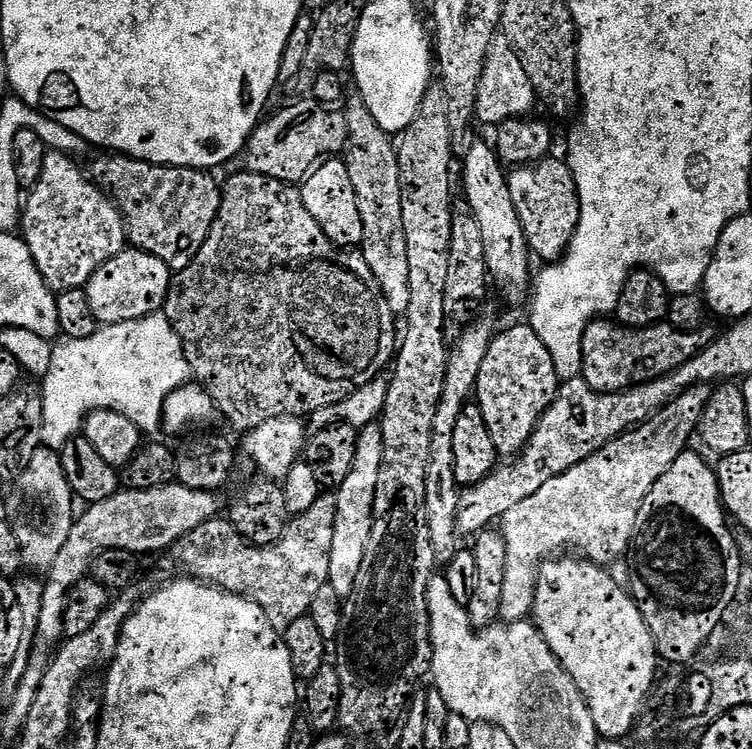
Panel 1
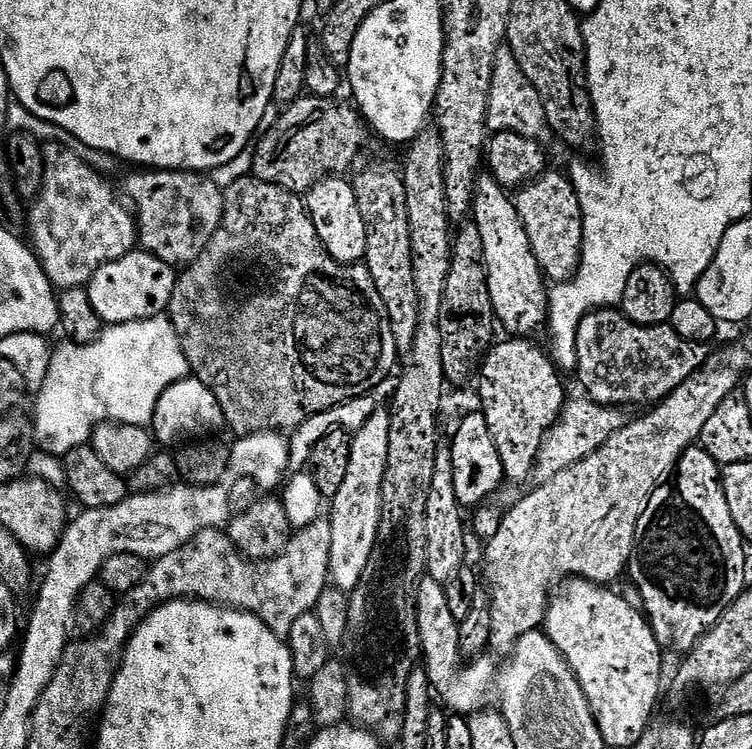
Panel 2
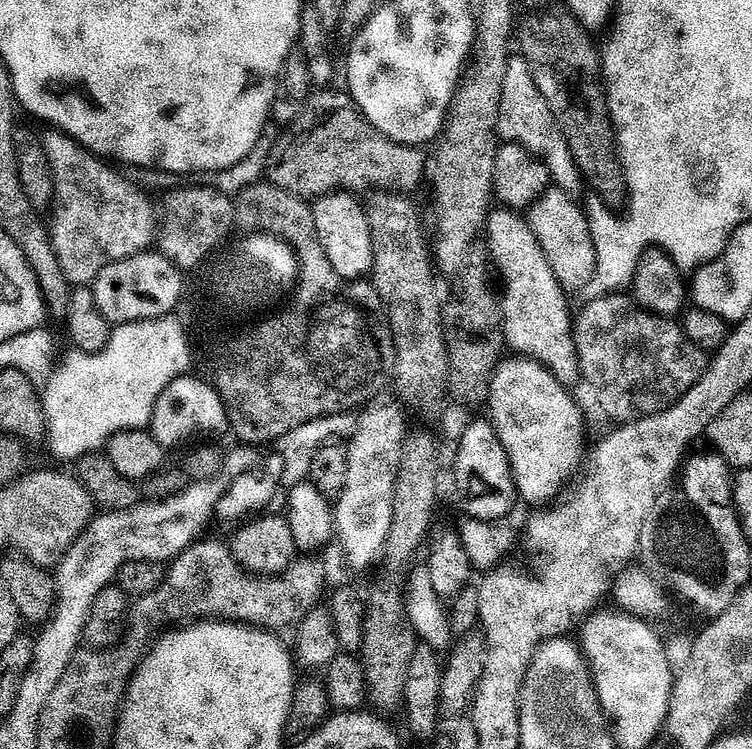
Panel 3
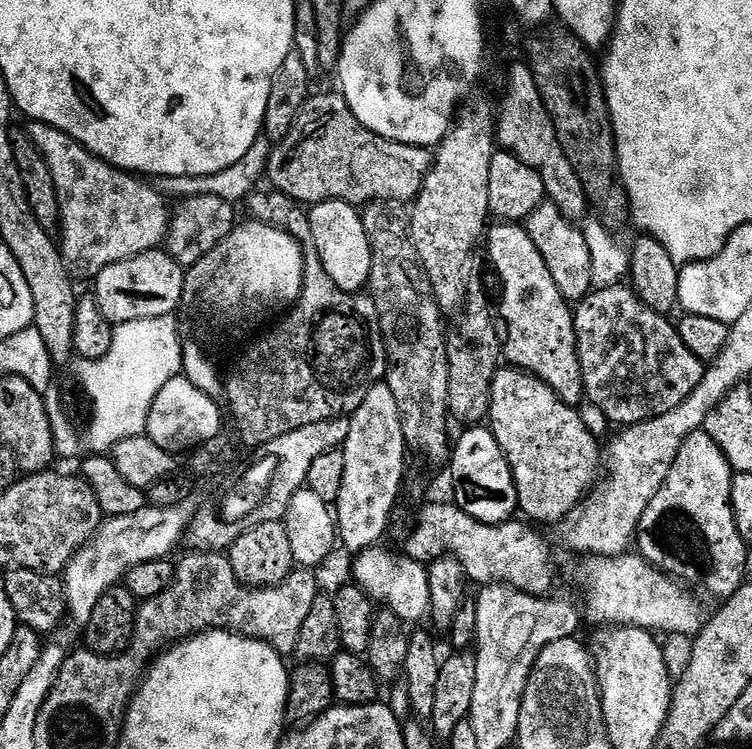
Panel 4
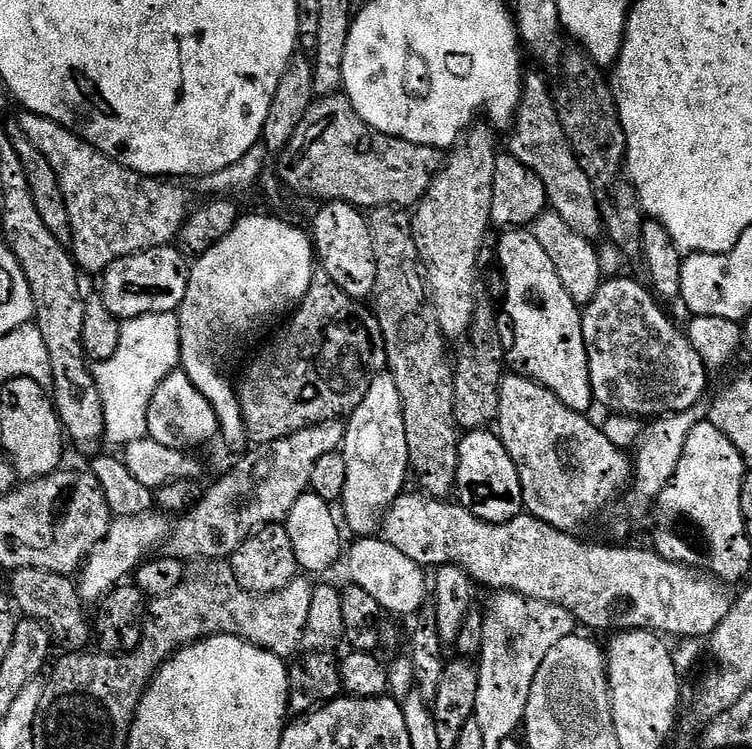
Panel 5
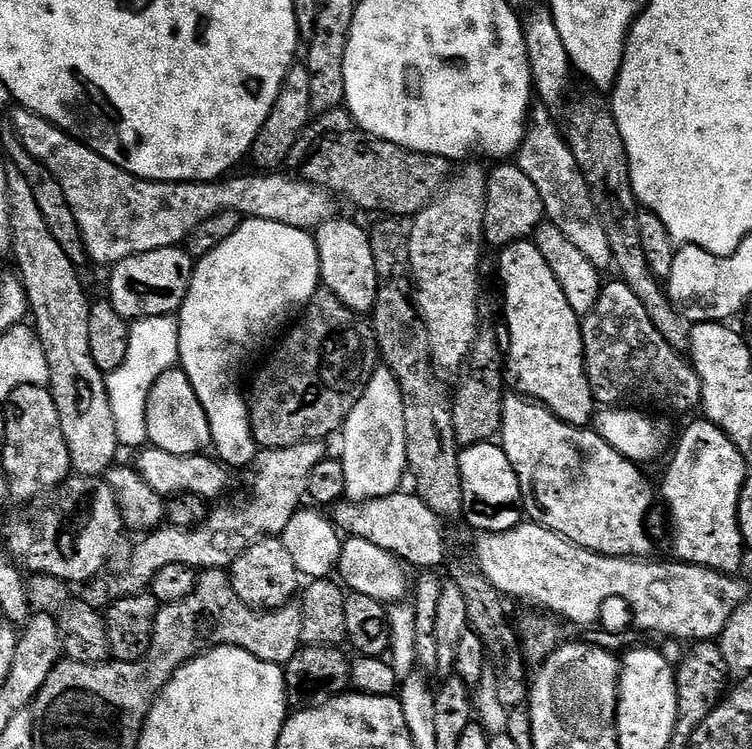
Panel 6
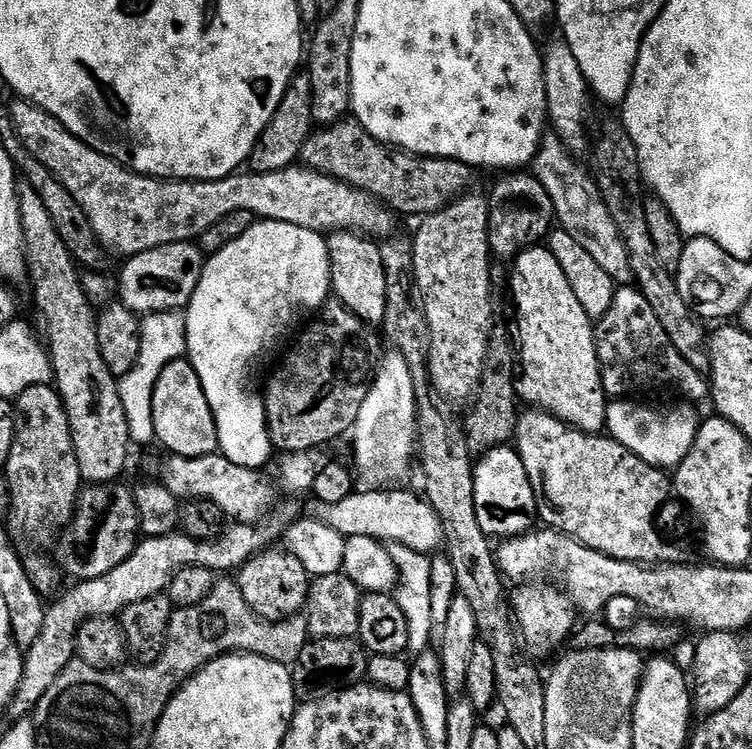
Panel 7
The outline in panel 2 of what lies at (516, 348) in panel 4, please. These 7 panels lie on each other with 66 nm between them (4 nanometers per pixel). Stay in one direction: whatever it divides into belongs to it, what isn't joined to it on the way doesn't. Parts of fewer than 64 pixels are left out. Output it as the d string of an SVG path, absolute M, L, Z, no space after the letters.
M491 174L481 175L476 182L471 215L482 233L490 302L499 327L516 338L531 337L531 332L539 328L541 331L547 325L550 288L543 270L538 266L538 258L534 258L530 238L526 238L526 226L522 226L515 199L509 189L503 188Z

